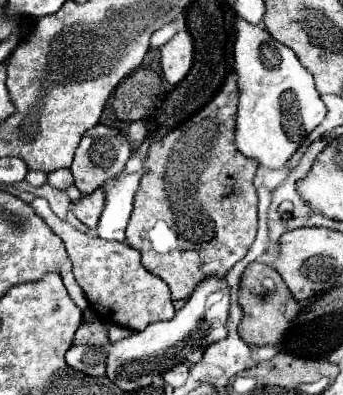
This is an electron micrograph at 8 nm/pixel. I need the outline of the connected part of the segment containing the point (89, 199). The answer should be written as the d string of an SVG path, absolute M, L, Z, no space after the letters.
M97 189L93 195L87 195L87 197L81 197L79 201L75 201L71 205L75 217L85 223L87 227L97 227L97 221L99 221L99 215L105 207L105 195L103 195L103 189Z

